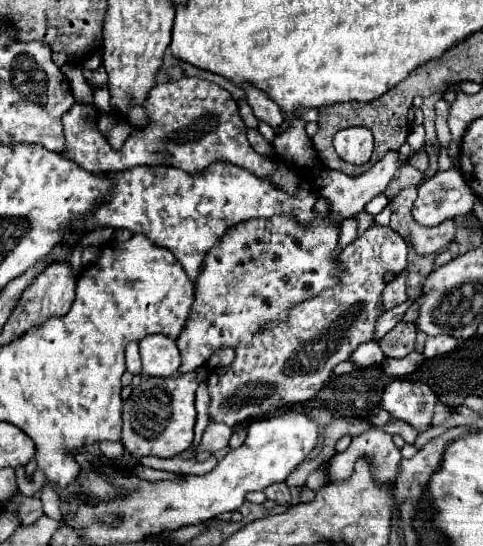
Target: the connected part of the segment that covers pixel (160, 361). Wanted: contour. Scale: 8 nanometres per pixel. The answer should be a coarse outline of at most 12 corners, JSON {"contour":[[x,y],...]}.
{"contour":[[173,338],[139,342],[142,376],[179,374],[181,352]]}

